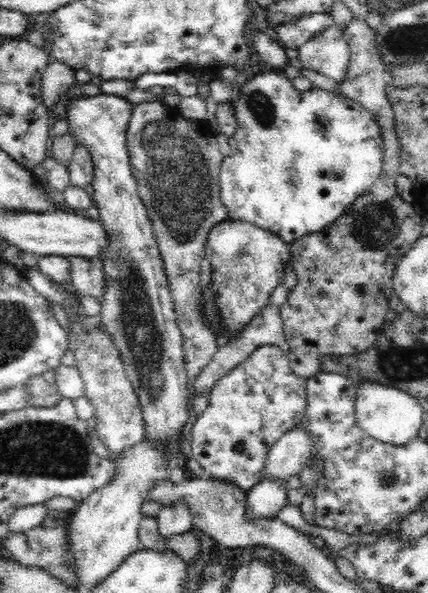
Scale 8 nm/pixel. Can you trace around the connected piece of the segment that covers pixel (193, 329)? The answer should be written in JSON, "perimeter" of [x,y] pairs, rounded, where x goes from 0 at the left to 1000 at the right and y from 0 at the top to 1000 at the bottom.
{"perimeter":[[[374,170],[313,175],[297,224],[301,275],[318,315],[355,376],[360,400],[379,435],[379,452],[395,477],[411,545],[428,568],[428,594],[437,636],[458,636],[505,597],[512,573],[472,543],[467,518],[467,440],[479,435],[479,413],[488,393],[505,379],[535,371],[528,349],[514,337],[512,292],[523,265],[512,255],[500,221],[484,204],[430,201],[416,182],[390,180]]]}

